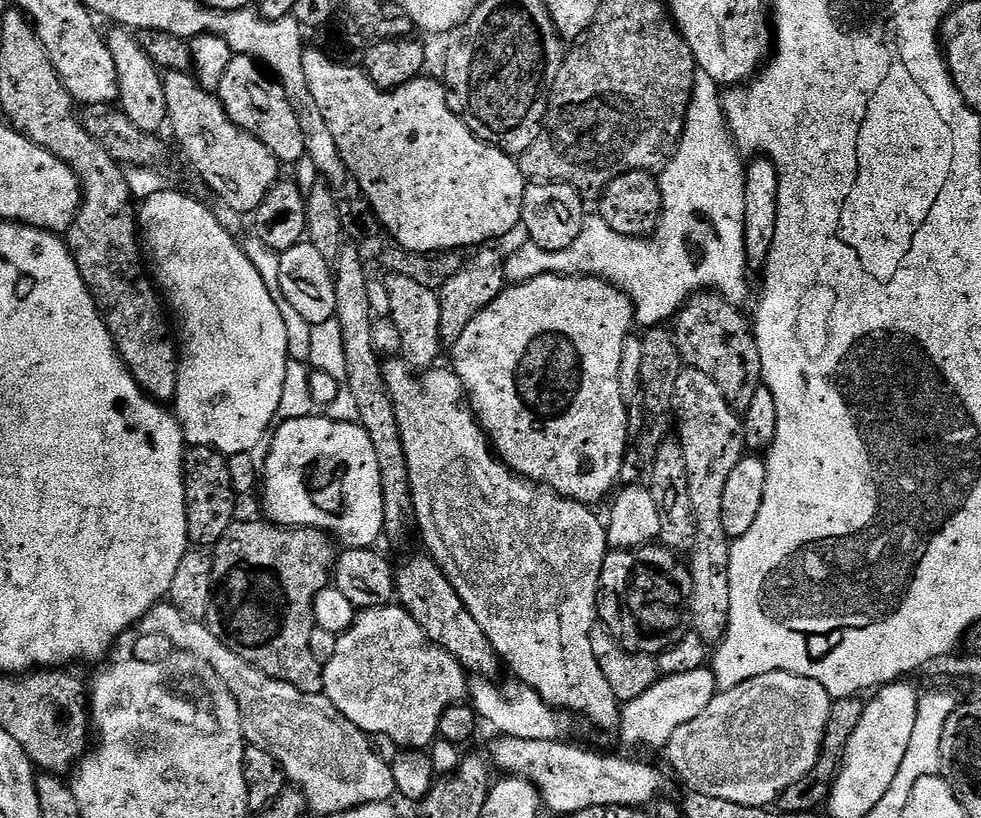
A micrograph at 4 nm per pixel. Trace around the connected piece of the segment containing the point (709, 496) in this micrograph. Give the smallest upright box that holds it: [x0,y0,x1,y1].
[671,367,745,561]

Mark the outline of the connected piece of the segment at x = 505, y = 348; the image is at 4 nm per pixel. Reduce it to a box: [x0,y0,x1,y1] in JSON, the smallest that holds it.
[450,276,634,506]

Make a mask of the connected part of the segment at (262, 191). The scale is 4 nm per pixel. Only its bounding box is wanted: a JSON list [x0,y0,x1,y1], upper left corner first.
[163,72,281,214]

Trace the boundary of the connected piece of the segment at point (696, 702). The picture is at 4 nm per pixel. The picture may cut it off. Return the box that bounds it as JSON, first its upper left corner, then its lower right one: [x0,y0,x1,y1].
[618,666,718,749]

